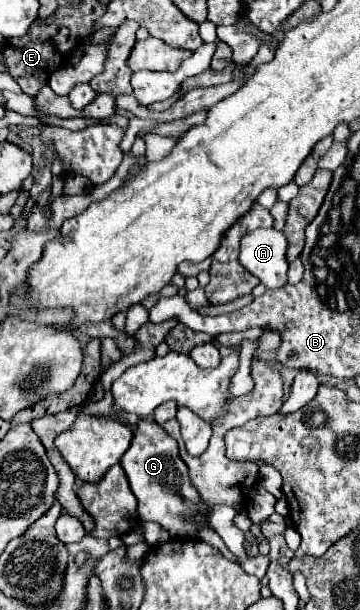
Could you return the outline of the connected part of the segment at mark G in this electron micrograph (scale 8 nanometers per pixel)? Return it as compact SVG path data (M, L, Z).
M139 419L133 431L133 441L121 459L121 467L127 473L131 491L139 501L139 517L143 521L155 521L169 529L171 537L197 537L201 525L185 523L183 513L199 511L199 497L193 489L187 465L179 457L179 447L173 437L169 437L163 427L151 419Z

